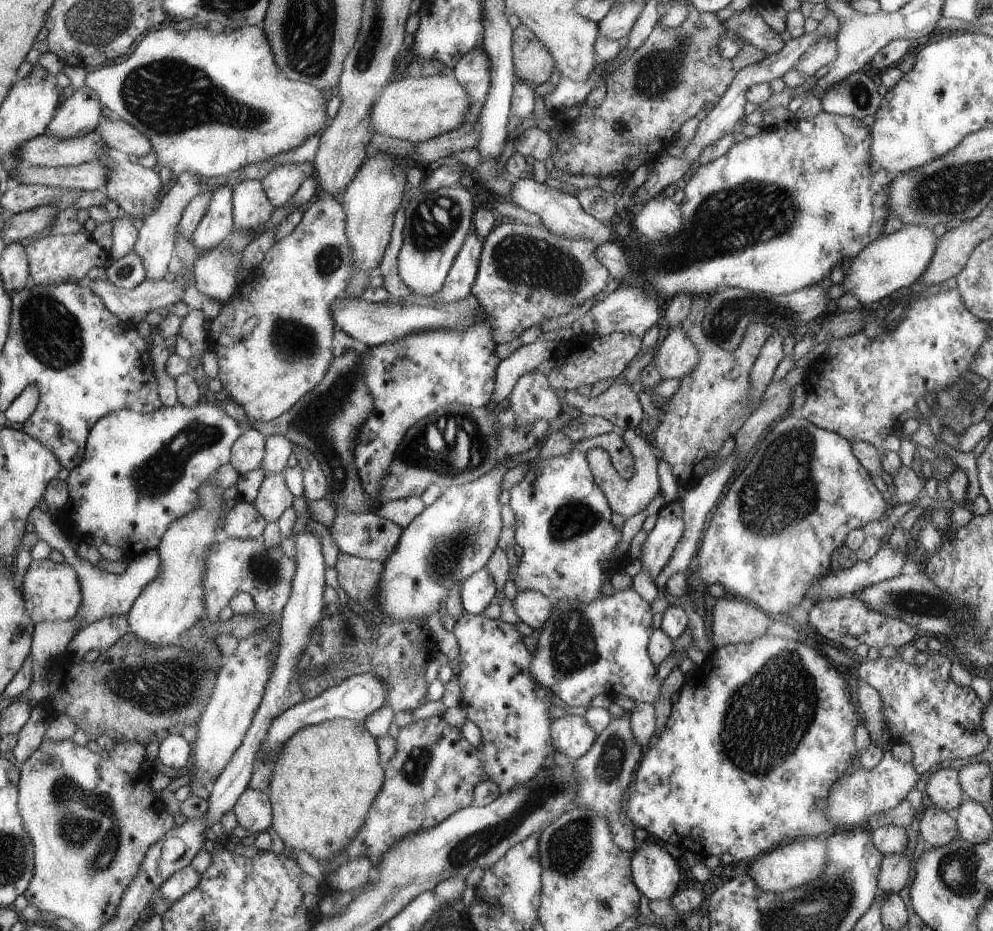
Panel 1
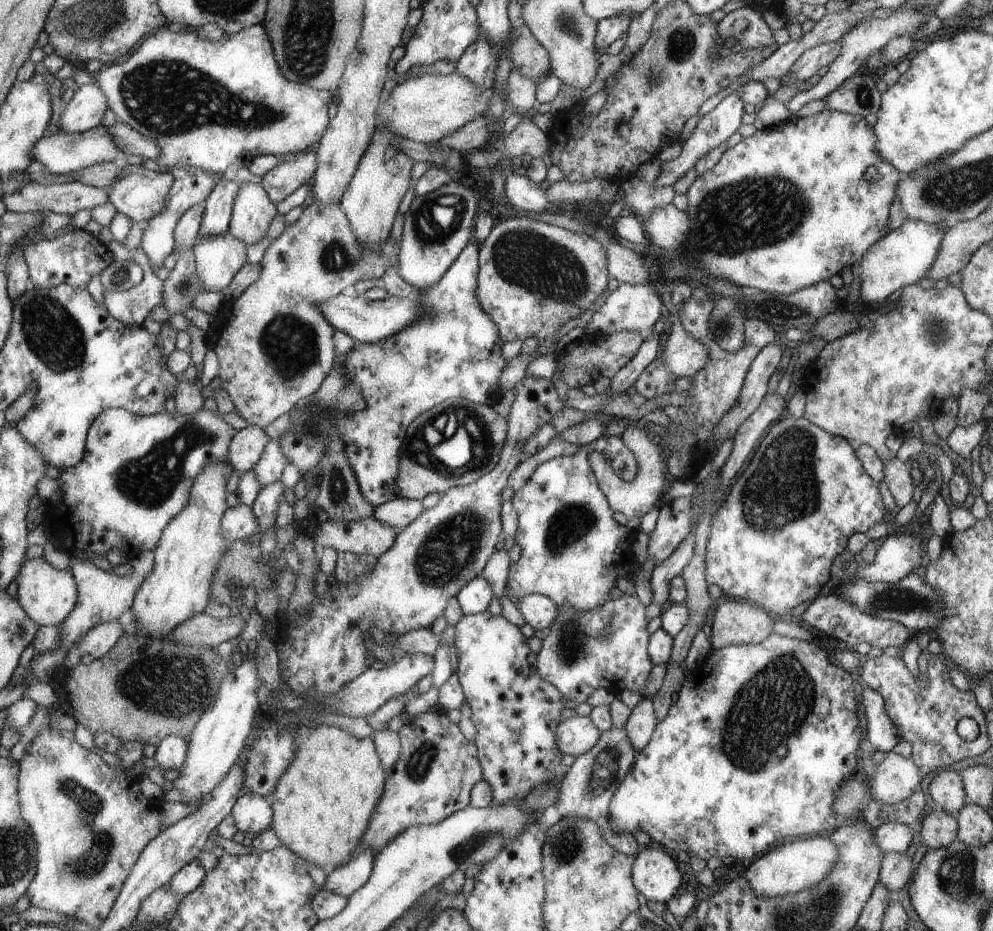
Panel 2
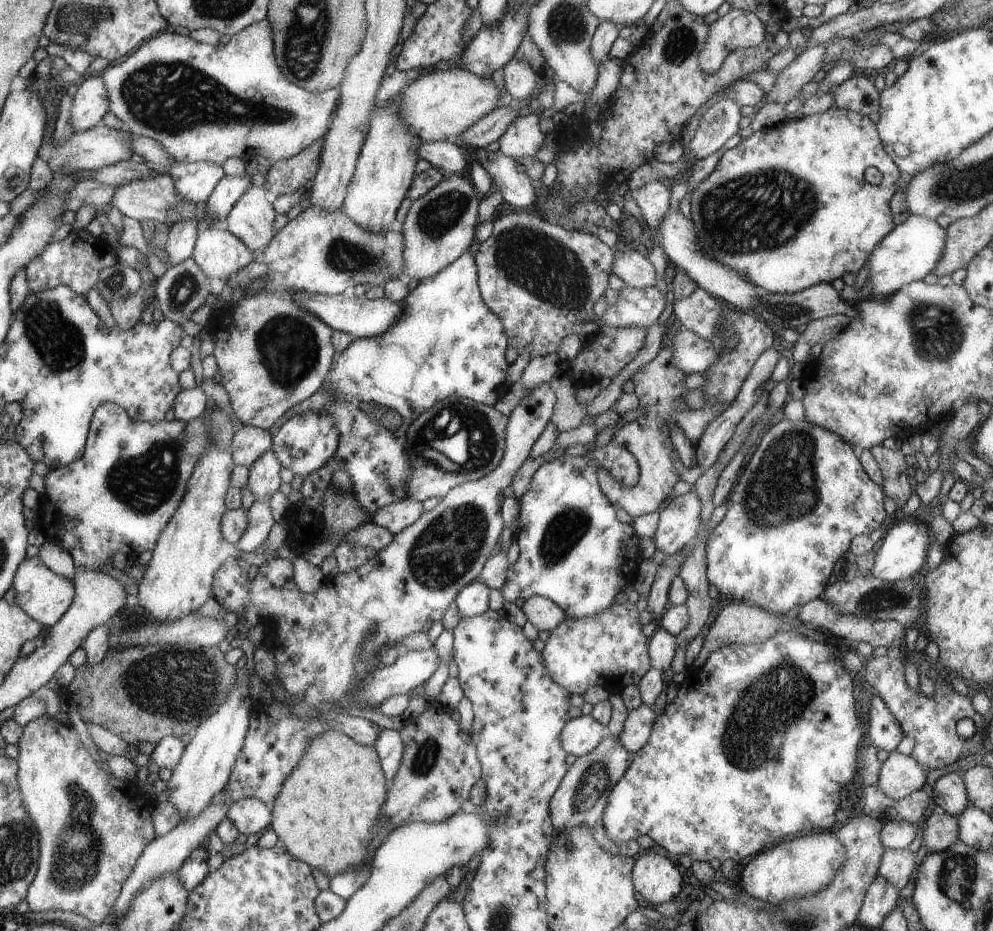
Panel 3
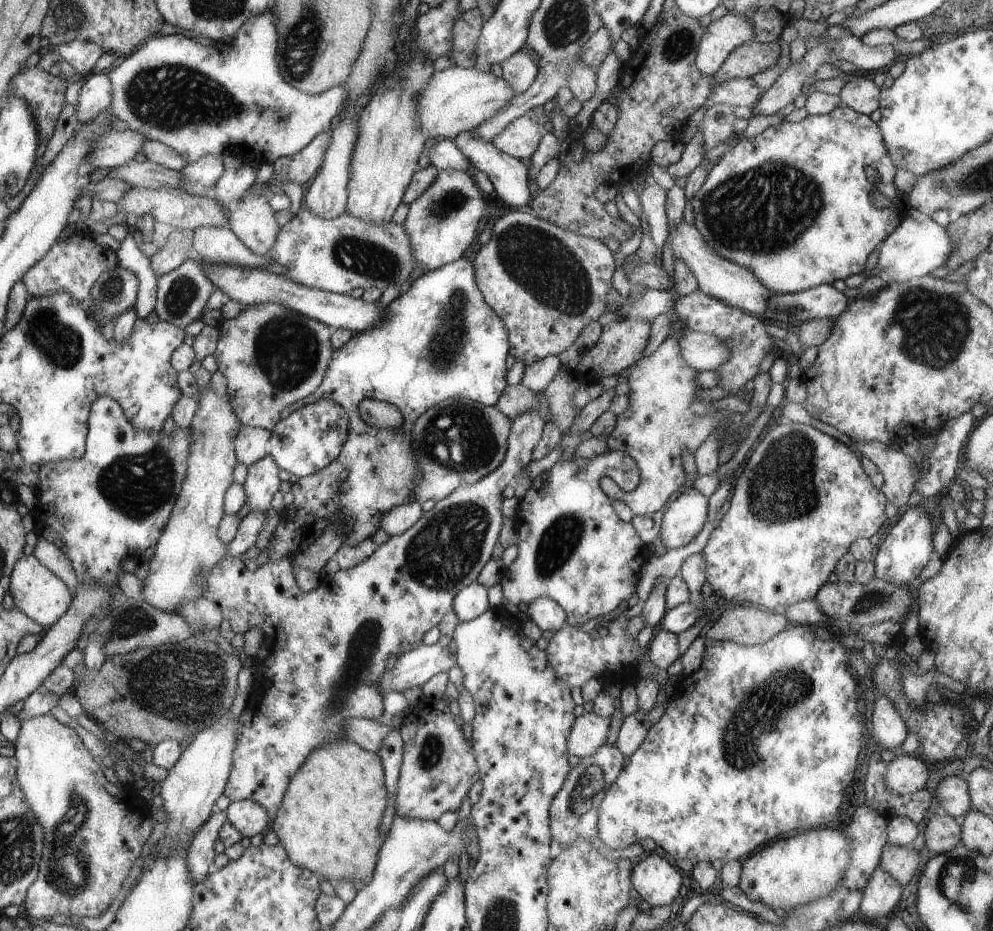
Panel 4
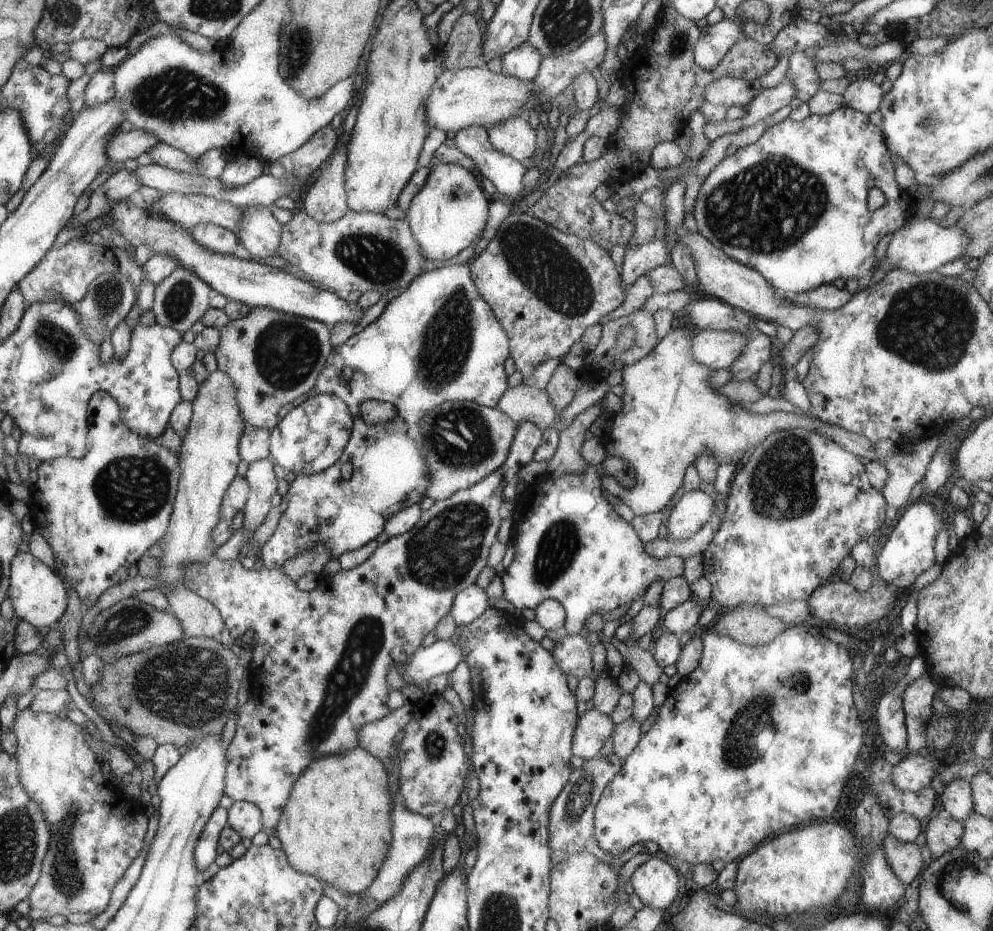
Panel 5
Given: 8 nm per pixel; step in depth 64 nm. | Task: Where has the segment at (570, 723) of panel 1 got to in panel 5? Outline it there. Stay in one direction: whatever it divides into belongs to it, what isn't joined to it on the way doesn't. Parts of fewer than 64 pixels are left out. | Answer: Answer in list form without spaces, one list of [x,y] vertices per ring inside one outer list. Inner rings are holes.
[[[598,709],[586,710],[577,723],[574,734],[574,755],[580,756],[586,761],[598,756],[604,742],[613,736],[616,725],[611,715],[598,712]]]

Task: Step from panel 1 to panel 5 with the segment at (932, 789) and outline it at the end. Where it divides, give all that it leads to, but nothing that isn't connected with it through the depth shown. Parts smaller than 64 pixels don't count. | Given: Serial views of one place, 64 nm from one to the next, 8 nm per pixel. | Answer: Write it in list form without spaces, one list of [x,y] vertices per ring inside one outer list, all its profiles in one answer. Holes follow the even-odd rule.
[[[955,779],[946,785],[941,799],[943,808],[957,821],[965,821],[974,811],[971,784],[964,779]]]

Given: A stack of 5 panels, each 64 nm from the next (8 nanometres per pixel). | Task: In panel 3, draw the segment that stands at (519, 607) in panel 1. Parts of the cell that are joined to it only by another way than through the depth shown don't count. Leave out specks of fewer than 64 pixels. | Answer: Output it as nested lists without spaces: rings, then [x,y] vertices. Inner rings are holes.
[[[536,595],[525,600],[522,610],[538,630],[549,630],[552,632],[556,627],[560,627],[568,618],[565,609],[555,601]]]

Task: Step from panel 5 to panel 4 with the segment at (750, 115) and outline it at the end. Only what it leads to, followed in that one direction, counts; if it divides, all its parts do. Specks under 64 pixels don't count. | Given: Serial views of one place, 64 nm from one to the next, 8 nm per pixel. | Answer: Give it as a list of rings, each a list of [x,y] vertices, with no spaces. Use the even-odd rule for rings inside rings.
[[[852,35],[845,42],[838,40],[823,40],[816,47],[813,47],[805,54],[799,55],[802,58],[800,65],[790,65],[779,77],[776,82],[768,89],[763,91],[759,101],[753,106],[753,116],[762,114],[762,116],[770,116],[782,110],[787,104],[793,104],[794,99],[801,94],[805,80],[815,74],[819,66],[823,64],[836,64],[838,60],[843,58],[854,62],[861,68],[866,75],[873,75],[876,72],[885,72],[893,62],[900,58],[899,50],[893,44],[889,45],[866,45],[865,41],[859,39],[856,35]]]

